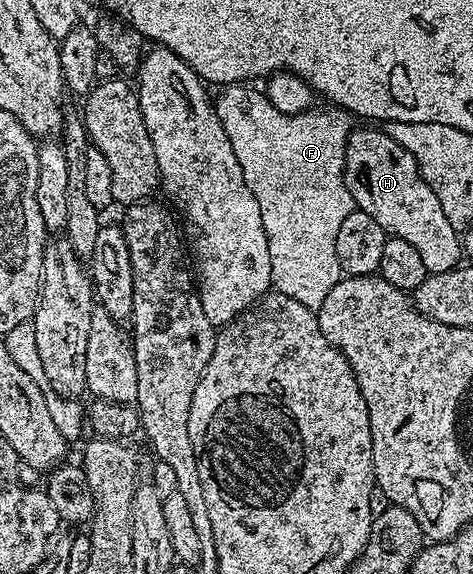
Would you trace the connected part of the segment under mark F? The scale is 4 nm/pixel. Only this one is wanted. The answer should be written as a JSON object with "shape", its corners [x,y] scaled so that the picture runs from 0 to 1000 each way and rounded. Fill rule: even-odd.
{"shape":[[[518,145],[480,146],[463,160],[469,162],[452,174],[457,206],[465,206],[465,220],[474,220],[482,247],[490,247],[490,268],[499,268],[507,296],[516,296],[516,317],[524,317],[541,352],[550,352],[573,451],[577,507],[609,512],[609,519],[626,519],[626,526],[670,540],[685,519],[693,519],[702,498],[710,498],[710,491],[727,479],[710,449],[710,408],[727,380],[751,368],[748,347],[727,305],[732,242],[744,228],[742,204],[715,192],[649,192],[611,202],[584,192],[584,185],[575,185],[569,171],[548,155],[543,160],[537,150]]]}

